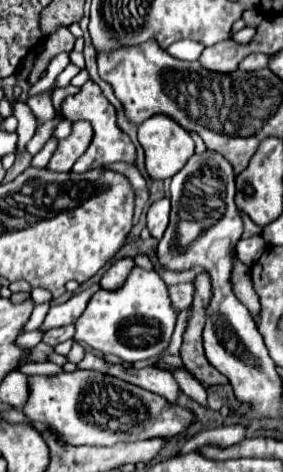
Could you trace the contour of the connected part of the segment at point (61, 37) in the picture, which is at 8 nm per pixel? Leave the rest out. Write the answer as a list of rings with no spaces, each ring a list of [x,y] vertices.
[[[60,27],[60,29],[56,29],[52,35],[48,35],[48,39],[46,39],[46,51],[44,51],[42,55],[38,55],[36,69],[34,69],[32,77],[30,77],[30,83],[34,85],[34,83],[38,81],[40,73],[46,69],[48,61],[50,61],[56,53],[60,53],[60,51],[72,51],[74,41],[76,41],[76,39],[74,39],[74,35],[68,31],[68,27]]]

